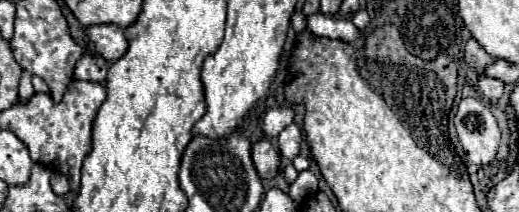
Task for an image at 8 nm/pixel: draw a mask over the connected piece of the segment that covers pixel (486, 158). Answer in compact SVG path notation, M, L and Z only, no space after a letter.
M474 97L462 99L454 115L454 125L468 161L480 167L490 165L500 141L500 129L488 103Z

